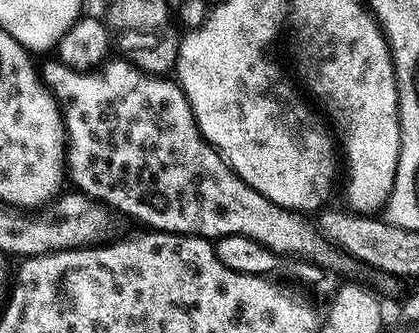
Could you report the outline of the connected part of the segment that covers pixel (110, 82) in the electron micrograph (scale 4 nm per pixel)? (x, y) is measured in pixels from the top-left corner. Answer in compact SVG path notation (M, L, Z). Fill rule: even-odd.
M118 57L116 61L107 62L99 69L92 71L74 71L70 67L64 66L61 61L53 61L47 67L41 68L40 74L47 87L58 96L61 106L64 108L64 122L66 125L66 138L68 140L68 171L72 176L74 175L74 183L79 192L84 195L88 195L93 199L97 199L107 204L110 204L113 208L120 207L124 212L136 215L140 219L140 223L144 224L147 228L152 229L152 205L156 205L156 199L158 199L158 207L156 207L156 229L160 231L172 231L175 235L186 235L186 227L188 223L182 223L186 219L182 219L182 207L174 207L174 199L178 197L180 199L180 191L184 189L184 173L190 173L190 171L184 171L186 165L204 165L206 159L210 157L204 157L204 145L198 141L198 138L192 133L192 120L194 120L194 114L190 109L190 103L186 99L186 94L182 92L181 87L177 82L170 77L159 77L156 75L147 75L138 67L133 67L131 63L126 62L125 59ZM176 151L176 159L178 159L178 179L174 179L174 195L170 195L170 199L164 199L164 195L158 195L158 181L156 179L162 179L158 175L154 175L152 171L146 171L146 169L152 169L152 163L154 163L154 157L158 155L152 155L152 153L172 153Z

